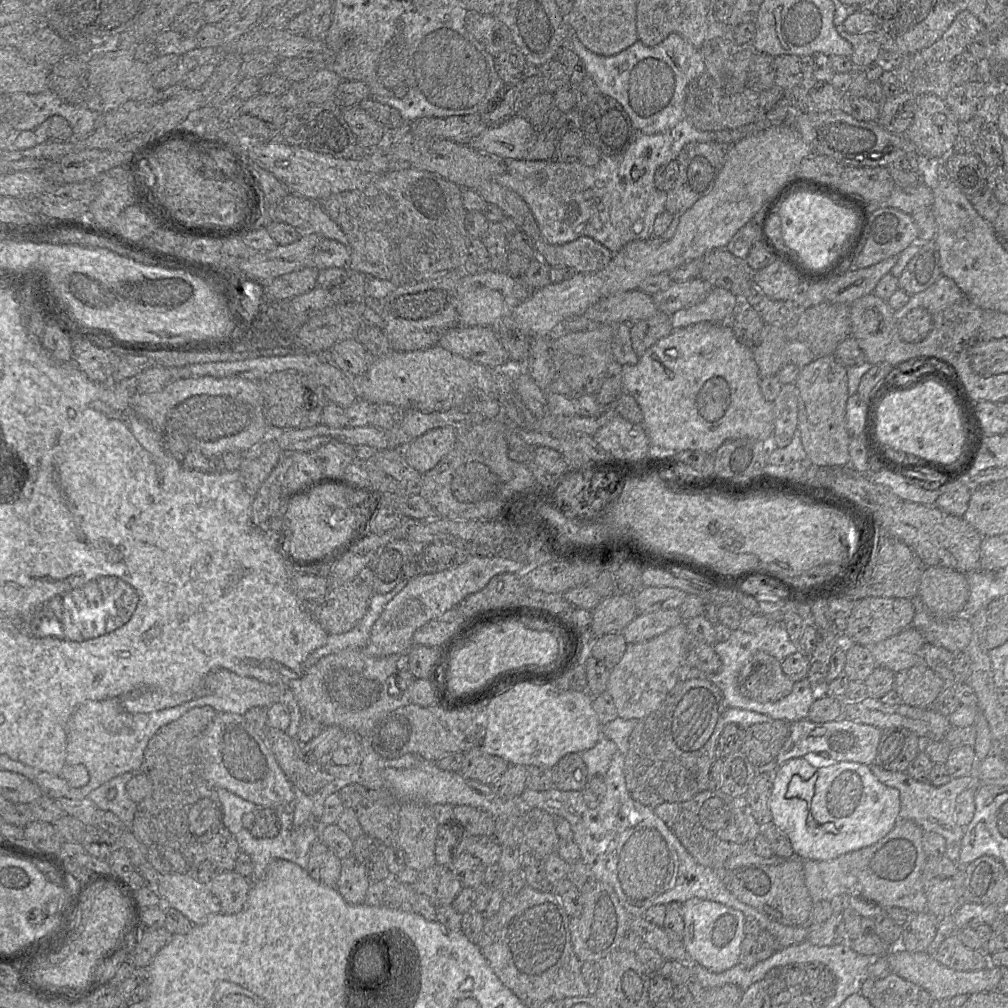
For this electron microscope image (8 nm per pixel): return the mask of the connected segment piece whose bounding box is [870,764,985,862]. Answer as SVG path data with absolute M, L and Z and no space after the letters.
M873 764L870 766L870 769L871 769L871 772L873 773L873 775L881 782L883 783L884 785L888 786L888 787L892 787L892 788L895 788L899 791L899 794L900 794L900 812L899 812L899 819L902 819L902 820L909 820L909 821L912 821L914 823L916 823L917 825L919 825L924 832L934 832L934 833L937 833L937 834L940 834L941 836L943 836L946 840L946 857L950 858L951 860L955 861L957 860L958 858L958 855L959 855L959 851L960 851L960 847L961 847L961 843L962 843L962 839L963 839L963 836L964 836L964 833L965 833L965 830L966 830L966 827L962 827L962 826L959 826L956 821L955 821L955 808L956 808L956 799L958 797L958 795L960 793L962 793L964 790L970 788L970 787L976 787L978 788L980 785L985 785L985 784L980 784L979 780L978 779L975 779L973 776L970 776L970 775L967 775L967 776L963 776L963 777L960 777L960 778L955 778L955 779L951 779L950 782L948 782L947 784L944 784L942 786L933 786L931 785L930 783L926 782L926 781L917 781L913 778L911 778L906 772L893 772L893 771L887 771L887 770L884 770L882 768L880 768L879 766Z

